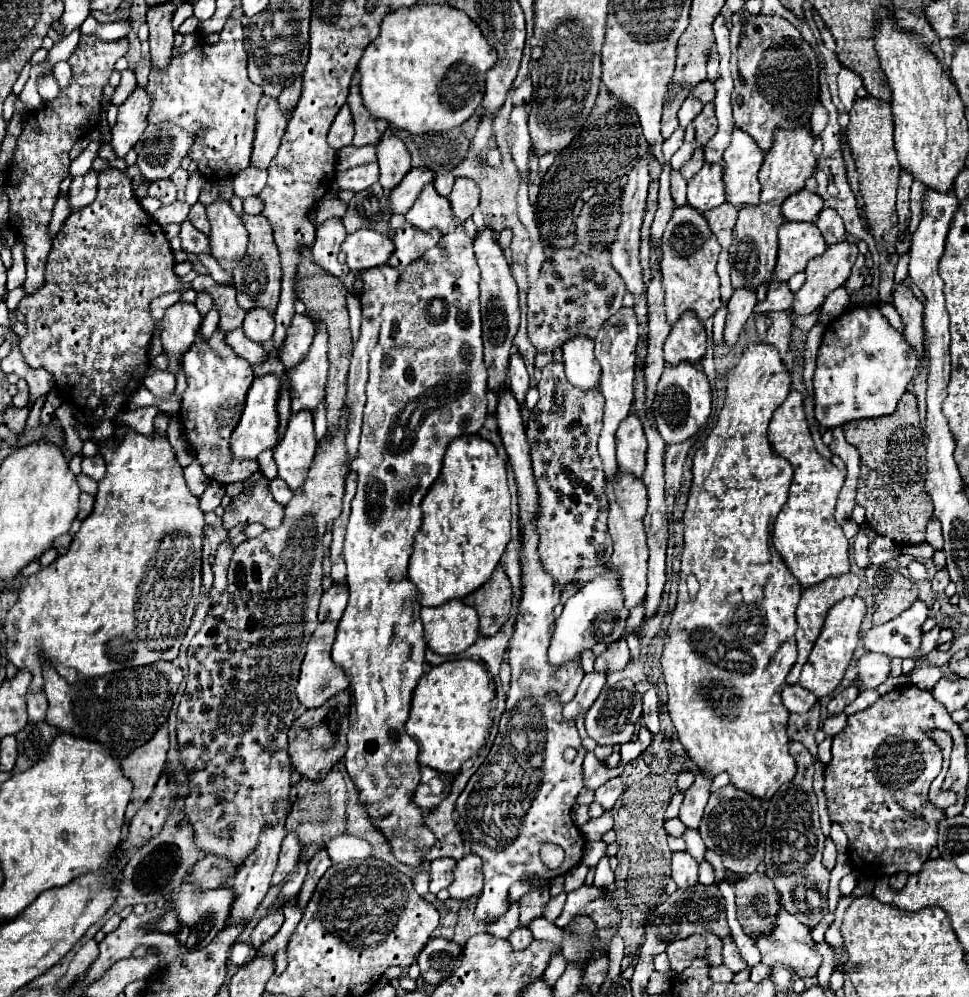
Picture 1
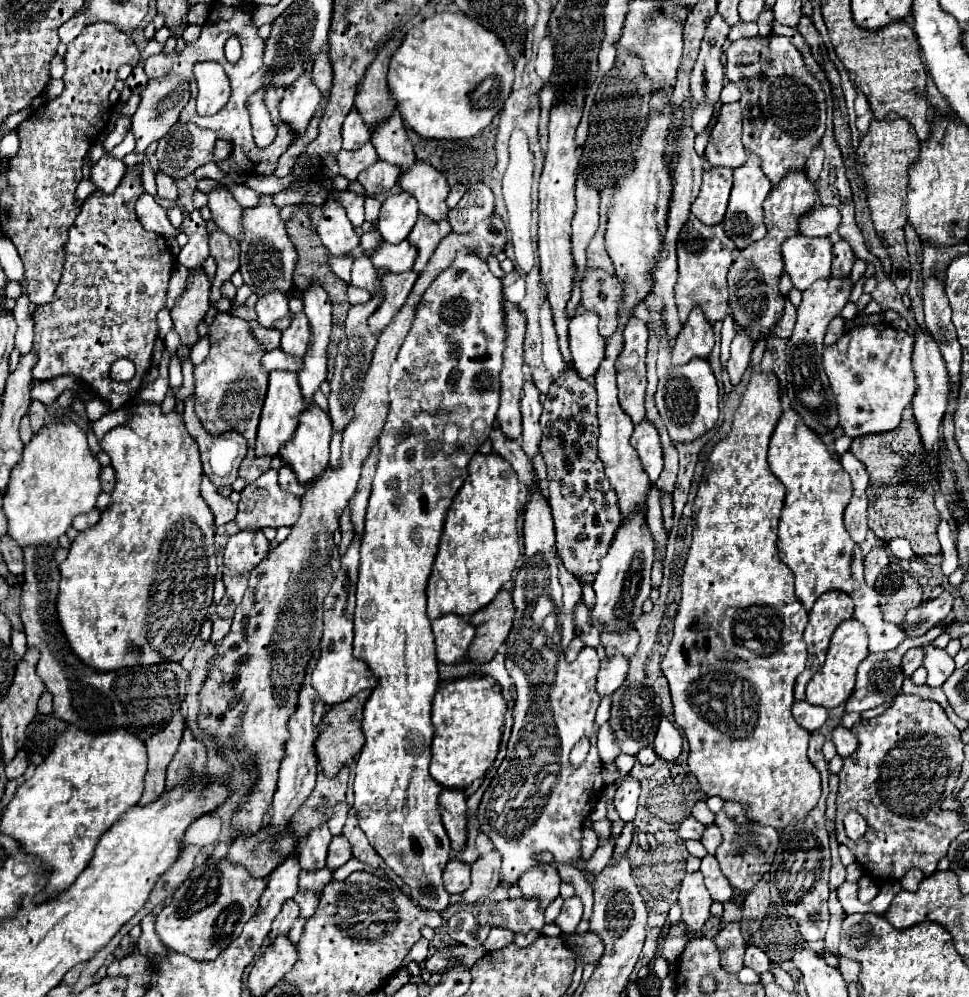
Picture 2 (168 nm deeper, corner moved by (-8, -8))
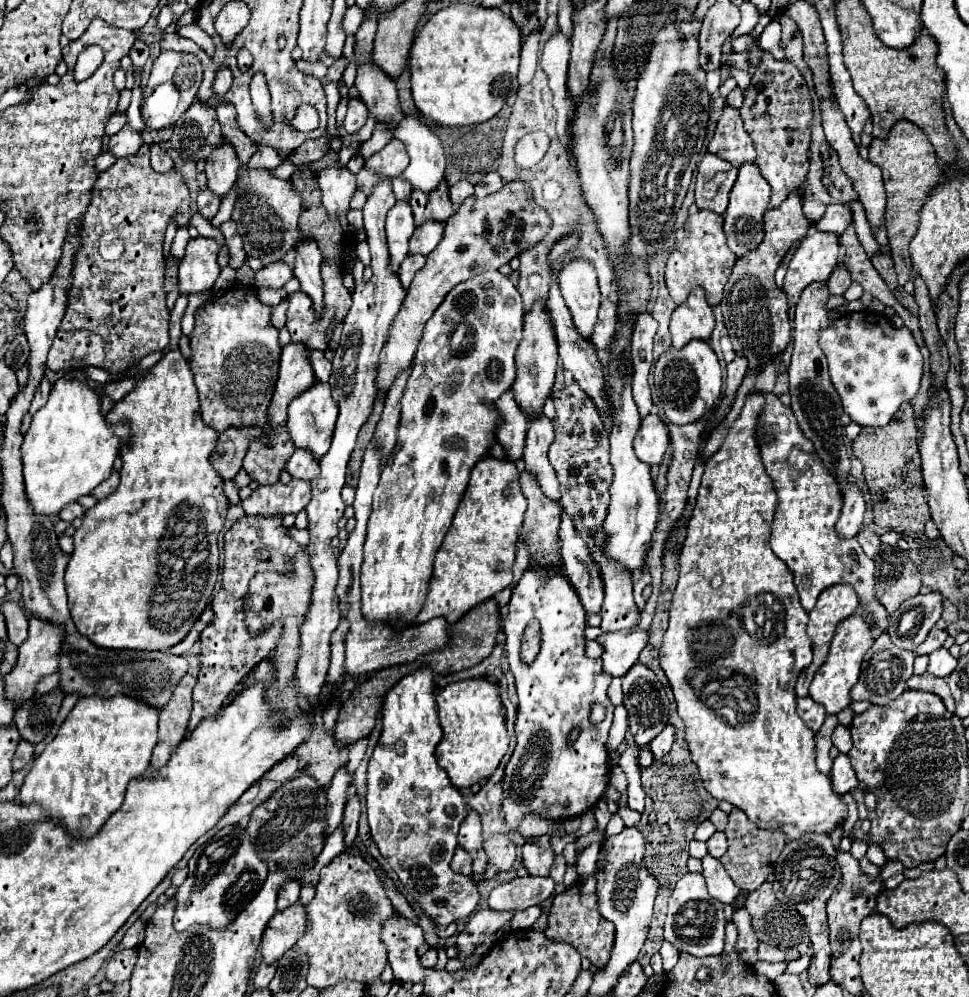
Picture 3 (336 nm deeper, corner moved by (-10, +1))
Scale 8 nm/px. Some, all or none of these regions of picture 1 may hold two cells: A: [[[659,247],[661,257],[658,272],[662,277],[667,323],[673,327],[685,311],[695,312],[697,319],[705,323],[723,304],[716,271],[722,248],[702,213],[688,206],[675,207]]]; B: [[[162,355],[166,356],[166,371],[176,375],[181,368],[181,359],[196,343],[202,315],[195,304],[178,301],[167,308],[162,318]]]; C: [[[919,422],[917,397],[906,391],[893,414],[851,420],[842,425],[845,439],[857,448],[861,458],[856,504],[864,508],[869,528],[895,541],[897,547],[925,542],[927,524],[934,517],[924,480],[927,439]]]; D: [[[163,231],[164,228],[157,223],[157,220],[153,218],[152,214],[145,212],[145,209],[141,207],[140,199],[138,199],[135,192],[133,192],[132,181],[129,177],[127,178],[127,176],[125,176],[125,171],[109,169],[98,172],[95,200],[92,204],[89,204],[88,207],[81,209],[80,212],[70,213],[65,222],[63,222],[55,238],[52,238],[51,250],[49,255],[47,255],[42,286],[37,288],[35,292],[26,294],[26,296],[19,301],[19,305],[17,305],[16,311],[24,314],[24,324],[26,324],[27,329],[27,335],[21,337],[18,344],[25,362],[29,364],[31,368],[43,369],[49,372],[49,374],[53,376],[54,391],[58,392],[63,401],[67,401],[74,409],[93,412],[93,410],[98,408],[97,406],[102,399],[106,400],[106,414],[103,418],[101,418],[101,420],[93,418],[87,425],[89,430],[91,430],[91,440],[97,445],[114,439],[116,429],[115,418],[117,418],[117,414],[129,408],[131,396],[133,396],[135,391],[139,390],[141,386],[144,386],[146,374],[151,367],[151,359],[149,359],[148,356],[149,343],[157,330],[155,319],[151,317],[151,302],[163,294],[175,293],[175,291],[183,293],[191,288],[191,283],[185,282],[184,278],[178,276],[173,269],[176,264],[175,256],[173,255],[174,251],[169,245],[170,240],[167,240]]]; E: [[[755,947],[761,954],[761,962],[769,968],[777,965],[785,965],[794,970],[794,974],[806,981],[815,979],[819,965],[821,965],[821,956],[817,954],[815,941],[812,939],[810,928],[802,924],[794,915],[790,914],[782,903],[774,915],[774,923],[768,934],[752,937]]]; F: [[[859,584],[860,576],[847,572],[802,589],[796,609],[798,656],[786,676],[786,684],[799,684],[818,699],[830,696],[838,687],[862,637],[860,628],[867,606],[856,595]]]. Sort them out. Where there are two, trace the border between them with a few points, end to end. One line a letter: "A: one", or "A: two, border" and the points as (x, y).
A: one
B: one
C: one
D: one
E: one
F: two, border (855, 595), (844, 597), (827, 612), (819, 635), (802, 665), (798, 683)

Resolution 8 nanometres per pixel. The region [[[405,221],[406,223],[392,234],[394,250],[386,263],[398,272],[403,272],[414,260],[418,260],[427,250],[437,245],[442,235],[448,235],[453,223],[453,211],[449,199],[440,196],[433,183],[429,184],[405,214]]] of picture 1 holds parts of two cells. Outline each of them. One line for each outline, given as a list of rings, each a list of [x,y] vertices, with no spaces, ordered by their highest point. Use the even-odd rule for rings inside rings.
[[[432,184],[422,190],[421,195],[405,214],[406,223],[418,231],[438,231],[448,235],[452,229],[453,211],[448,198],[440,196]]]
[[[405,223],[392,234],[394,250],[386,264],[403,272],[414,260],[418,260],[427,250],[437,245],[441,238],[442,235],[436,230],[422,232]]]

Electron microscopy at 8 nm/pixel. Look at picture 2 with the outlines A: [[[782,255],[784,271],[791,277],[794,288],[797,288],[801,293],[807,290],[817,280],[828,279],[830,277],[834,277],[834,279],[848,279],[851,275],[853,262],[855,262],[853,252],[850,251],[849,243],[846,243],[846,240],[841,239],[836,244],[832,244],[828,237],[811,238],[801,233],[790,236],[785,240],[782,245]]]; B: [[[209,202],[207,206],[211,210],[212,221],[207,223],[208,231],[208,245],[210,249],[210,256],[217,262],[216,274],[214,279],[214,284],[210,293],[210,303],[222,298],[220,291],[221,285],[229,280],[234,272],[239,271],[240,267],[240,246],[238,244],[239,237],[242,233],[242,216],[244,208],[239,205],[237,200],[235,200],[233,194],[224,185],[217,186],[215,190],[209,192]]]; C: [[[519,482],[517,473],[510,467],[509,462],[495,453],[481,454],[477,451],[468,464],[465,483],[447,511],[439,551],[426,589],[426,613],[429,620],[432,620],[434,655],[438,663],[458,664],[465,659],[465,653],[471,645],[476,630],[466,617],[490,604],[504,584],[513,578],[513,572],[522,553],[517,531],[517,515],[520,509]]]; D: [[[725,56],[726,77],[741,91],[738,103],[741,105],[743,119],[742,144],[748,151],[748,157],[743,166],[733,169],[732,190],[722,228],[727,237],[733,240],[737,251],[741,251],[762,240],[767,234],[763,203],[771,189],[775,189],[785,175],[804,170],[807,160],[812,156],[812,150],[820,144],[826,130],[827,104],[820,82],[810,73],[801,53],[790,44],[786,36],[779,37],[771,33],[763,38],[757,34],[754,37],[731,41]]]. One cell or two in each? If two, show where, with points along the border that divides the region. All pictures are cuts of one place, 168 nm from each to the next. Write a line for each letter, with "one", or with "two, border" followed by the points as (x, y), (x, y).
A: two, border (832, 244), (831, 260), (830, 276)
B: two, border (212, 221), (224, 231), (237, 241)
C: two, border (465, 617), (450, 612), (444, 613), (432, 621)
D: two, border (748, 153), (753, 153), (760, 161), (760, 169), (772, 188)

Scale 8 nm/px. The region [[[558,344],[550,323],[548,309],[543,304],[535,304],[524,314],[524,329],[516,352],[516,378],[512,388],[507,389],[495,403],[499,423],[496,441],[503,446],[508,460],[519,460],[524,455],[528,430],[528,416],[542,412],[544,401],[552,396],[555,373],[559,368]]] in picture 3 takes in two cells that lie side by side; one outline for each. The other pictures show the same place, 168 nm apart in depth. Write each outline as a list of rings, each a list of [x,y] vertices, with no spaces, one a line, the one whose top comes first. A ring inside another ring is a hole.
[[[535,304],[524,314],[524,329],[516,352],[516,378],[512,385],[515,402],[519,403],[526,416],[542,412],[544,401],[552,396],[551,388],[559,366],[558,344],[548,309],[543,304]]]
[[[512,388],[497,399],[494,407],[499,416],[496,441],[505,449],[508,460],[519,460],[524,455],[528,416],[523,413],[519,403],[515,402]]]

